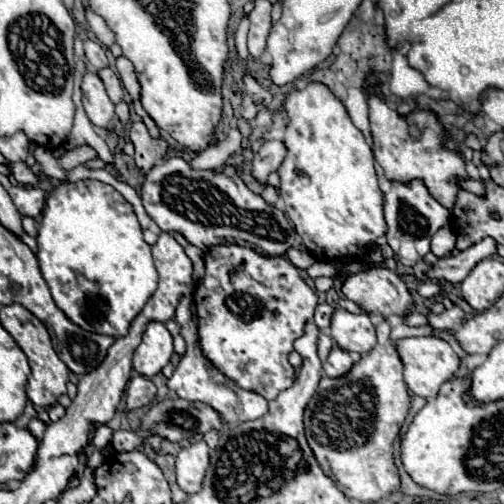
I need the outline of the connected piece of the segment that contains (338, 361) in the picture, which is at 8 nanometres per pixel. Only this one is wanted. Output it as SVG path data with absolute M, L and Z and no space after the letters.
M333 345L333 351L331 355L327 357L327 361L323 363L323 371L327 377L341 377L345 375L345 371L349 371L349 367L353 367L353 361L351 361L351 355L343 349L339 349L337 345Z

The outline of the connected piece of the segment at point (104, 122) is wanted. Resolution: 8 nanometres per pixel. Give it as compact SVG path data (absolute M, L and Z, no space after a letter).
M87 71L83 77L83 83L81 83L81 91L83 91L83 107L85 107L89 121L95 127L109 129L109 123L115 115L115 105L107 97L107 91L105 91L101 79L95 73Z

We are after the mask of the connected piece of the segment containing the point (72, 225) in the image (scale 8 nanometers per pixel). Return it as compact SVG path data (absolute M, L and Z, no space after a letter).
M101 181L59 183L45 201L37 235L39 269L57 307L81 329L125 337L131 321L157 289L151 247L143 241L133 207Z

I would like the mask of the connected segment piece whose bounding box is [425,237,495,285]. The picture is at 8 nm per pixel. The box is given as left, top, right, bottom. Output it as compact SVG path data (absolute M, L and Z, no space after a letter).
M487 237L481 243L461 251L457 257L451 255L451 257L439 259L429 271L425 271L425 277L429 281L439 281L439 283L445 281L445 283L457 285L457 283L461 283L469 275L469 271L479 261L483 261L483 259L487 259L491 255L495 255L495 241L491 237Z

